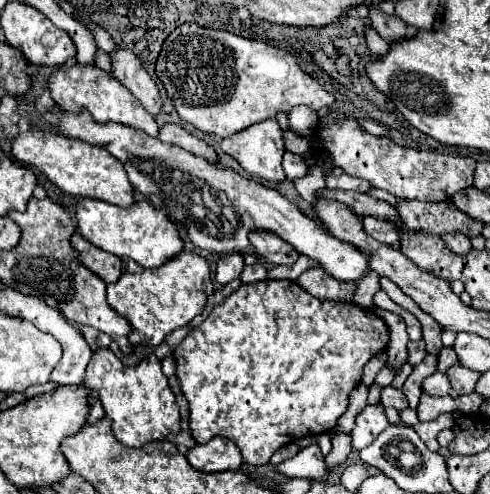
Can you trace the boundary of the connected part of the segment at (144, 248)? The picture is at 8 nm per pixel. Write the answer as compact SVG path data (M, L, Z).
M83 198L77 204L77 224L79 234L91 244L119 258L131 258L143 268L159 268L185 248L177 224L163 210L153 208L147 200L135 200L129 208L119 208L101 200Z

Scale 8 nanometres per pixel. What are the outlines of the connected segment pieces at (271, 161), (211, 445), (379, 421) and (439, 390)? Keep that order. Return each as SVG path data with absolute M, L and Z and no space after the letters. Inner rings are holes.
M259 122L255 126L249 126L247 130L231 136L231 138L225 138L219 142L219 148L233 156L239 166L251 174L251 176L257 176L257 178L263 178L267 182L273 182L273 184L281 184L283 180L287 180L285 172L283 172L283 166L281 166L281 160L283 160L283 152L285 152L285 146L283 146L283 136L281 136L281 128L277 122Z
M213 438L207 444L197 444L187 454L189 464L201 472L239 470L243 464L239 448L229 438Z
M381 402L367 404L355 418L355 426L351 430L351 446L357 450L363 450L387 426L389 422L385 418L385 408L381 406Z
M435 372L431 376L427 376L423 382L423 392L429 394L429 396L447 396L449 390L451 390L451 384L447 382L447 376L441 374L441 372Z

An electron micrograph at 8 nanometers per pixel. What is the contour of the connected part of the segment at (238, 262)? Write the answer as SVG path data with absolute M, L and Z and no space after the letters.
M237 252L223 254L223 256L219 258L219 262L217 262L215 280L217 280L219 284L227 284L227 282L239 278L241 272L243 272L243 268L245 268L245 260L243 260L241 254L237 254Z

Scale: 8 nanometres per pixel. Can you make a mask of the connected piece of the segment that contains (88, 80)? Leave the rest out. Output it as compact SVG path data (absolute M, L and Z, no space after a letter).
M75 64L75 66L59 68L49 78L49 92L51 92L51 98L55 100L55 104L63 112L79 114L81 110L87 110L93 116L93 120L99 122L99 124L117 122L117 124L123 124L123 126L139 128L153 138L157 138L157 134L159 134L157 122L151 118L151 114L147 114L147 110L143 110L143 106L139 106L139 102L135 102L135 96L123 84L119 84L115 78L105 74L97 66Z

